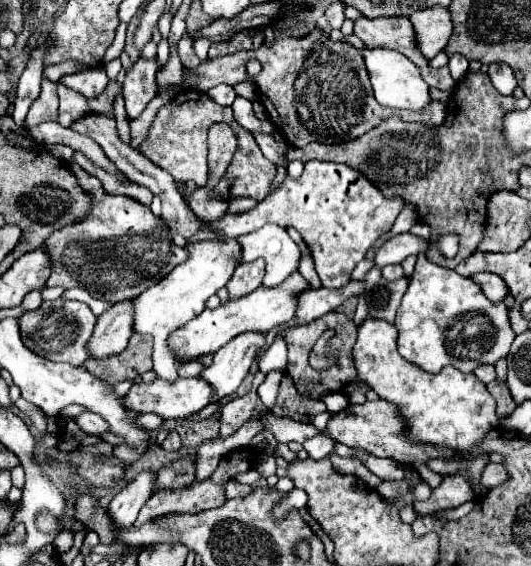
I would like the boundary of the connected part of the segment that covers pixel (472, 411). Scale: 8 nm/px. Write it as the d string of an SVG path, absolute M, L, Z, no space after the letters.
M368 317L358 327L354 363L360 381L366 381L380 395L380 399L400 407L410 439L428 441L454 451L470 451L490 429L498 427L498 417L494 413L496 403L486 385L474 373L444 367L440 373L430 375L400 357L396 339L398 329L392 323Z

